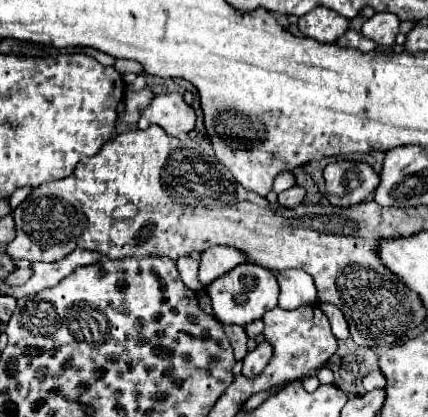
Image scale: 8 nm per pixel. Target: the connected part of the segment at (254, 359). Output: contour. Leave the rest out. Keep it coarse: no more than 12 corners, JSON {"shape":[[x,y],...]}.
{"shape":[[269,340],[243,358],[243,374],[257,376],[273,356]]}

